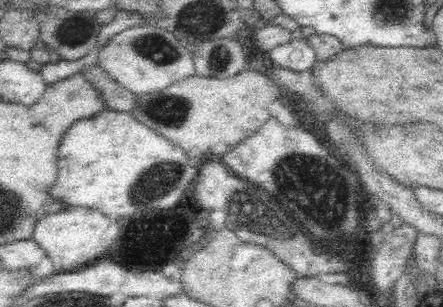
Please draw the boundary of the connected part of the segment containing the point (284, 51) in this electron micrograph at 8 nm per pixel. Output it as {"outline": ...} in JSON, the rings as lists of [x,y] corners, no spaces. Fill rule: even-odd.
{"outline":[[[303,37],[288,42],[269,51],[272,65],[297,73],[312,67],[317,57],[309,38]]]}

